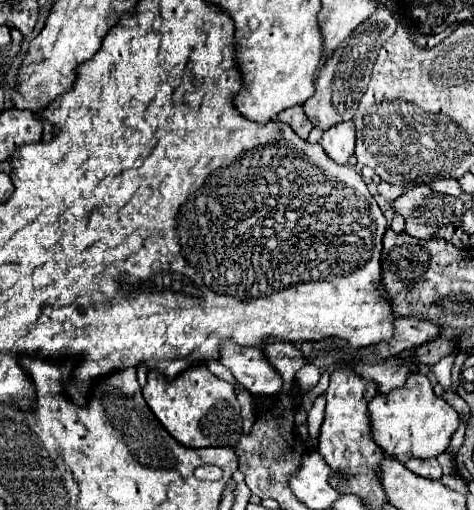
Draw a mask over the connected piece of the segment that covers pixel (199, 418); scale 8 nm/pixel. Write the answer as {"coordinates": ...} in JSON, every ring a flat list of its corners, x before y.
{"coordinates":[[192,368,190,372,182,372,178,380,162,380,162,376,150,372,142,392,160,424,186,448,236,446,242,436,242,416,234,386,216,378,208,368]]}

